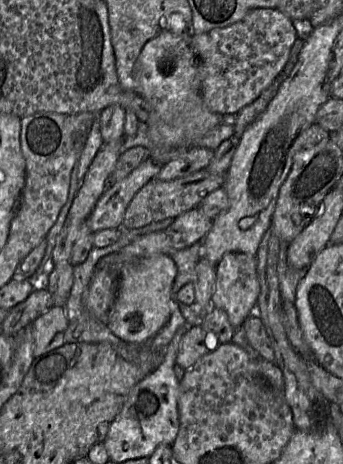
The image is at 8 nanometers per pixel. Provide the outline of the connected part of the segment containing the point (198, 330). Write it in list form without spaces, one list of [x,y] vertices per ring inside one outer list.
[[[188,326],[182,337],[176,362],[186,370],[200,357],[214,350],[219,344],[202,326]]]

